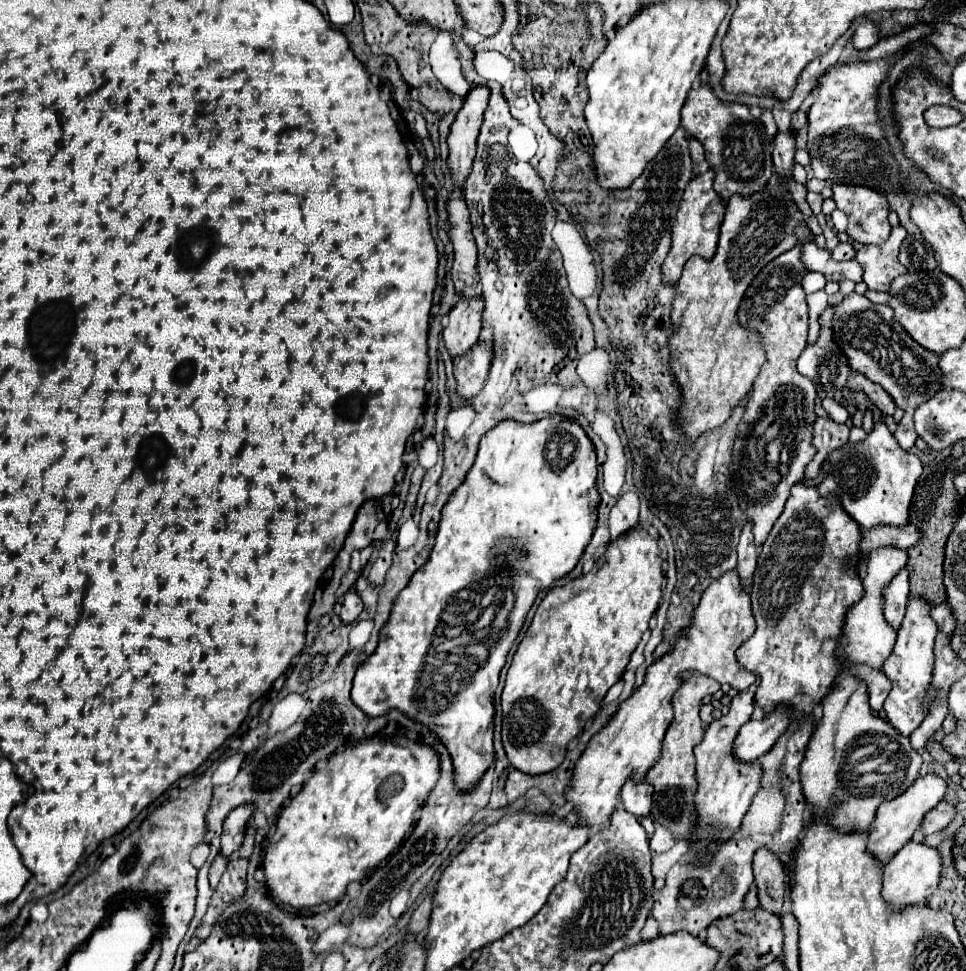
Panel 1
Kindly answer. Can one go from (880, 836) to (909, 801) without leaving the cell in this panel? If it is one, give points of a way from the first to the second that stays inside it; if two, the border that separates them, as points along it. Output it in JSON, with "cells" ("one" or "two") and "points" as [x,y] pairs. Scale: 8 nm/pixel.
{"cells":"one","points":[[894,819]]}

